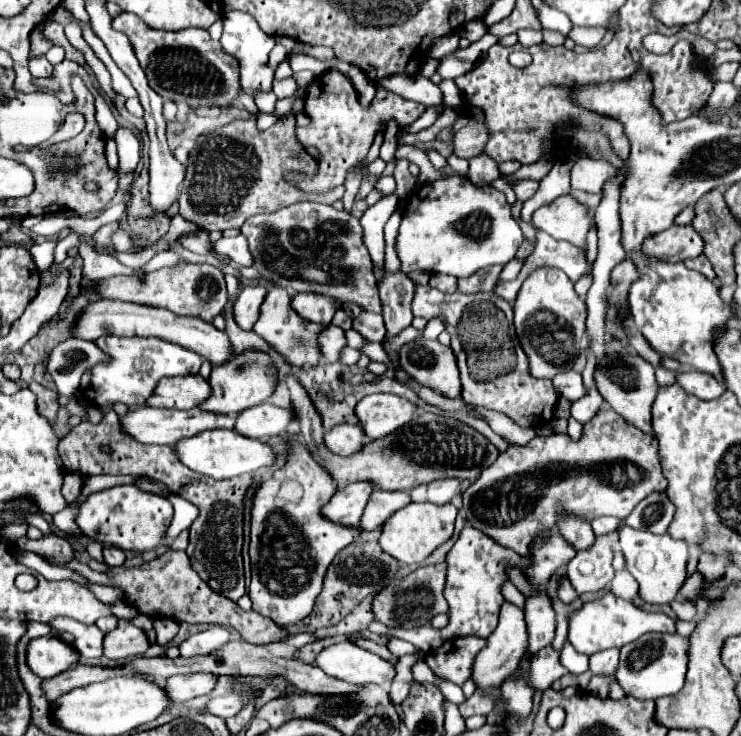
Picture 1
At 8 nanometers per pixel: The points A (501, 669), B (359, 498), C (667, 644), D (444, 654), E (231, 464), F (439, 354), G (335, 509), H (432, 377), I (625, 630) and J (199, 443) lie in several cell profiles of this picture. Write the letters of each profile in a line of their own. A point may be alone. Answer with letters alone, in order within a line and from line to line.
A
B G
C
D
E J
F H
I

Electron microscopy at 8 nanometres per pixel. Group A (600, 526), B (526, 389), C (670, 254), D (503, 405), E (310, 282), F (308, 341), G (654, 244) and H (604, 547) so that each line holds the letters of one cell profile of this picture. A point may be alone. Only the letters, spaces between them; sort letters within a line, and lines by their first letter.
A
B D
C G
E
F
H

